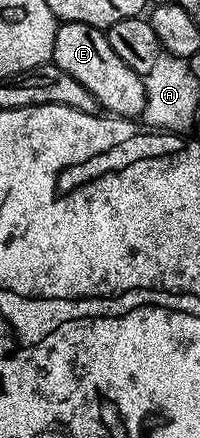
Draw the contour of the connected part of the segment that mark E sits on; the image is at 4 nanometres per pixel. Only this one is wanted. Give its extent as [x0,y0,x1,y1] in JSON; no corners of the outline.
[52,22,145,120]

